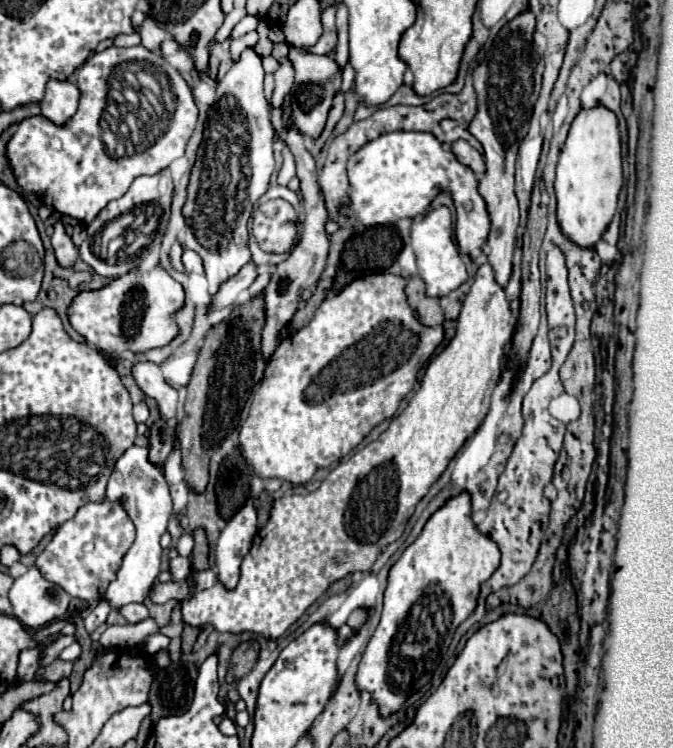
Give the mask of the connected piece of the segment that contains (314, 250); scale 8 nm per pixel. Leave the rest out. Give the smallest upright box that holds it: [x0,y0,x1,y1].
[263,128,329,358]

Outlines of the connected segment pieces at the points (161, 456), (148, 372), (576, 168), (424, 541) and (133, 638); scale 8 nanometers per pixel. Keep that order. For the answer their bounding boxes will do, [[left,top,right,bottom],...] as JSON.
[[149,418,179,466],[131,362,177,418],[555,106,621,248],[355,492,499,718],[99,618,159,648]]

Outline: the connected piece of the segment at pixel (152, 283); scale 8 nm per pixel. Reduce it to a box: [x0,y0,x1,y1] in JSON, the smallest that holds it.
[69,266,183,356]

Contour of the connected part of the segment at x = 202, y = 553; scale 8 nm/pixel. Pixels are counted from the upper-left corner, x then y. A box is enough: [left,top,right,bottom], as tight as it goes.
[193,530,209,570]

